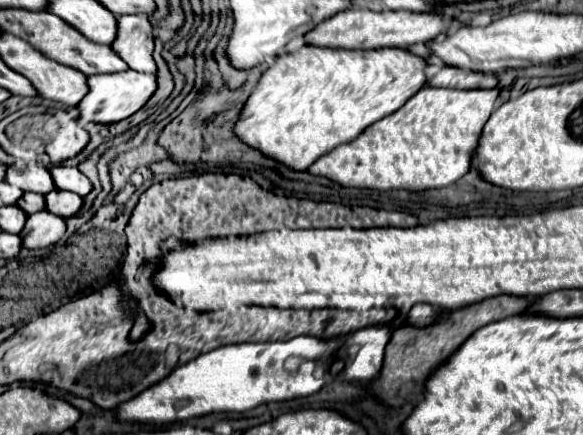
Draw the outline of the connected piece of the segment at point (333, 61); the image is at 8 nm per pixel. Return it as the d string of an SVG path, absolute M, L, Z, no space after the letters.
M304 45L294 53L284 53L276 57L272 67L268 67L252 95L244 101L236 127L232 133L248 147L260 151L288 169L306 171L318 157L330 153L342 143L356 139L368 125L400 109L416 91L426 83L424 77L424 57L412 55L406 49L370 49L370 51L344 51L344 49L322 49Z

